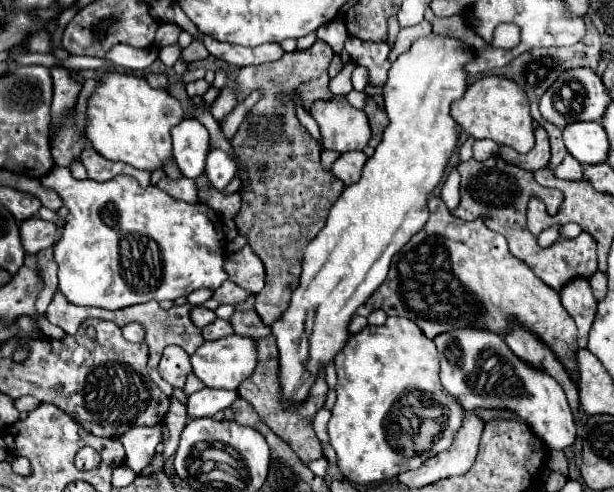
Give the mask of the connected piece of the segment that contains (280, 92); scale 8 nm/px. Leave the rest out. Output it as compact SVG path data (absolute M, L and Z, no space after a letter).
M316 41L312 45L312 49L308 49L308 51L302 51L302 53L292 51L274 63L266 63L266 65L258 65L258 67L244 67L238 71L238 77L236 77L240 93L250 95L252 91L260 91L260 95L262 95L260 101L244 117L238 133L230 139L230 143L232 143L236 159L242 163L242 167L248 173L248 183L242 183L242 187L240 187L242 207L240 207L238 215L234 217L234 221L236 221L238 233L240 235L244 233L248 245L260 257L260 261L266 269L266 287L256 295L256 307L254 307L266 325L272 325L274 321L278 321L282 317L282 313L288 309L288 303L292 297L290 283L296 283L300 279L304 249L324 227L328 209L332 207L336 197L344 191L344 183L340 179L332 177L332 173L328 169L322 169L322 165L320 165L322 147L300 125L300 121L296 117L296 103L294 103L294 95L298 95L302 99L302 107L308 111L310 105L318 99L320 101L334 99L334 95L328 89L328 81L330 81L328 65L330 65L332 57L334 57L332 49L326 43Z

